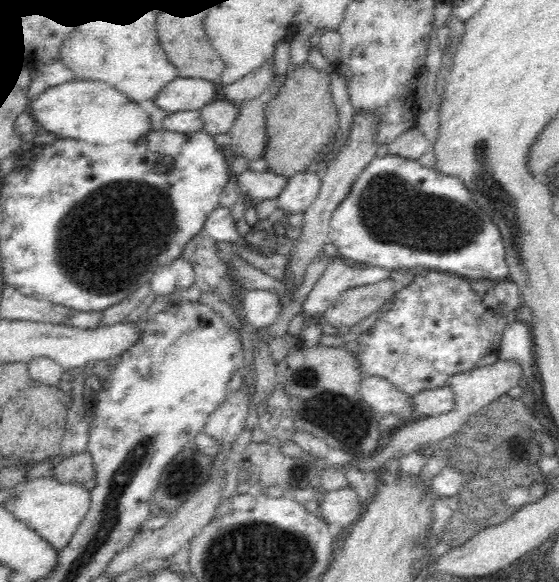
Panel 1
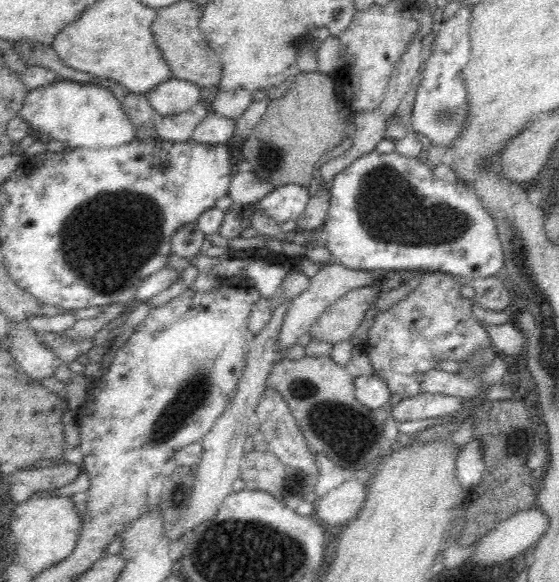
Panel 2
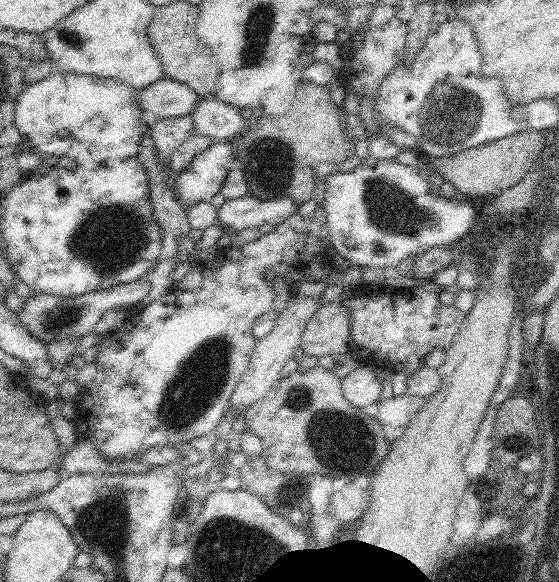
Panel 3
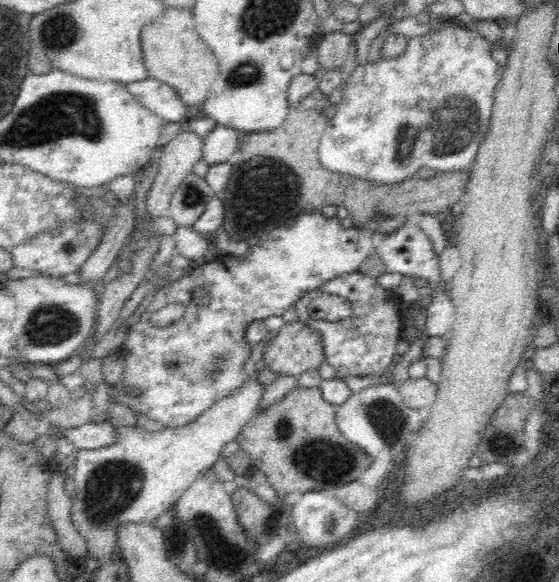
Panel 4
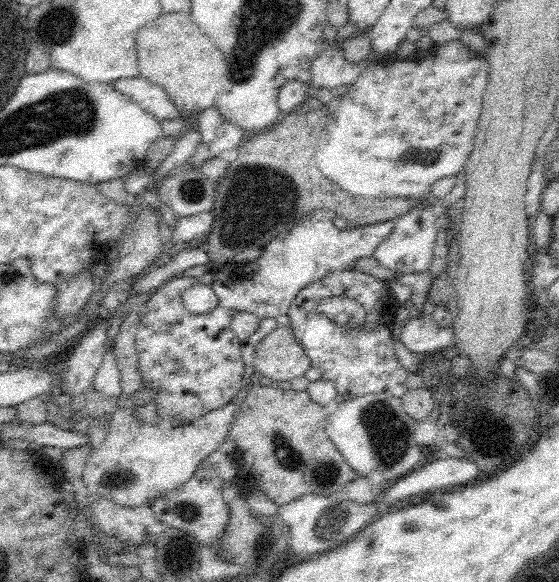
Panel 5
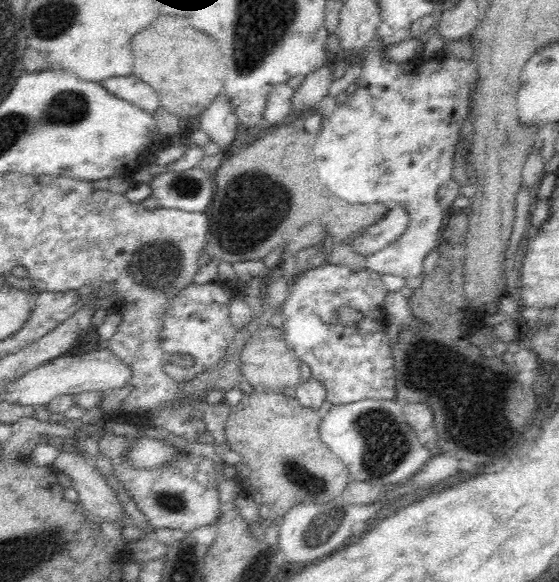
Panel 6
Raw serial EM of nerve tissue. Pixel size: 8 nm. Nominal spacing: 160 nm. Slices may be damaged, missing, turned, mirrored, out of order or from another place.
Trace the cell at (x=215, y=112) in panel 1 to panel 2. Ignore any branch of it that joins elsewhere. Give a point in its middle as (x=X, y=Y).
(x=214, y=129)

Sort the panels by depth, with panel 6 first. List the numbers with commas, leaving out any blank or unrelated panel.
6, 5, 4, 3, 2, 1

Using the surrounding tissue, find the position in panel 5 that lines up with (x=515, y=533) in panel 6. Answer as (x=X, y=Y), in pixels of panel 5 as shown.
(x=515, y=533)

